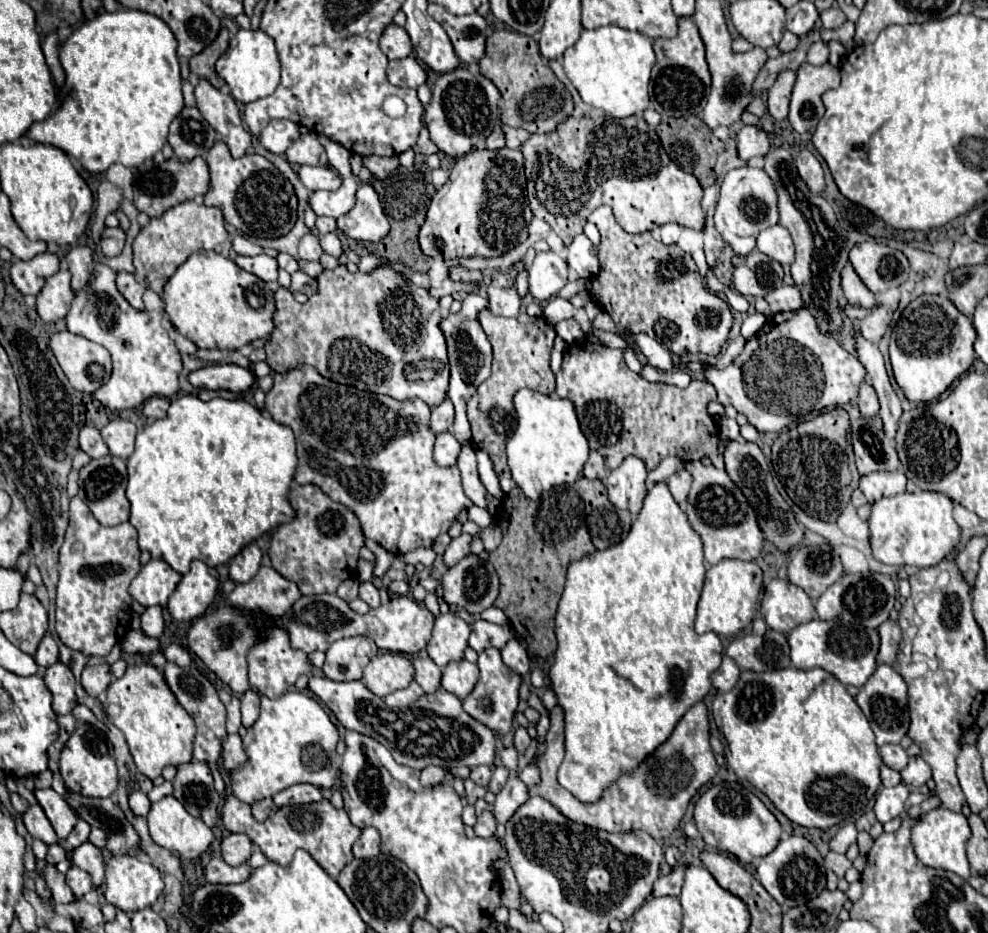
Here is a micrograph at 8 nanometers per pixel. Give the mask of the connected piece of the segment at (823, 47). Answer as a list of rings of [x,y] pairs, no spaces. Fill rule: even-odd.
[[[819,40],[815,42],[809,52],[807,52],[807,62],[809,64],[827,64],[829,62],[829,48],[827,48],[827,42]]]

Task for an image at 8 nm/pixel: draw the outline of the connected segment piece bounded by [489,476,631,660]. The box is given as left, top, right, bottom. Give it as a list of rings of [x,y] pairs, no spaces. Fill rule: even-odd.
[[[579,476],[577,482],[553,488],[537,502],[513,488],[503,498],[499,526],[503,530],[501,546],[489,554],[501,582],[495,606],[507,614],[513,630],[527,642],[531,660],[551,658],[557,648],[555,612],[569,562],[621,542],[631,530],[631,512],[617,512],[601,480]]]

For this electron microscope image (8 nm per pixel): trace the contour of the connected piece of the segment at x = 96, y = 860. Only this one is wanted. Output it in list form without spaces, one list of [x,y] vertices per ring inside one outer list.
[[[83,842],[73,850],[73,864],[87,870],[93,878],[93,886],[103,884],[103,856],[101,850],[97,846],[93,846],[91,842]]]

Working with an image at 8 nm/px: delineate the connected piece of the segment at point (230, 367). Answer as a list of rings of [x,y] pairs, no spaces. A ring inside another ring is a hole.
[[[207,364],[199,370],[189,372],[187,380],[195,388],[207,390],[231,390],[231,392],[245,392],[253,388],[255,376],[251,370],[241,368],[237,364]]]

